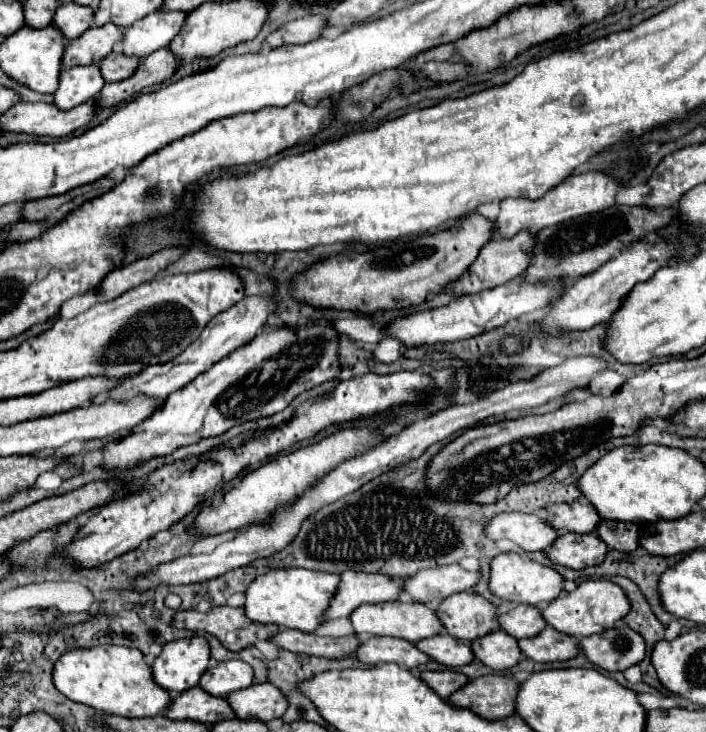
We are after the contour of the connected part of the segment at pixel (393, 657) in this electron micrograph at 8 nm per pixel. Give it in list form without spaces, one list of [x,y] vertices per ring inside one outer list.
[[[375,636],[363,642],[359,650],[355,652],[355,656],[363,664],[393,662],[393,664],[407,666],[407,668],[415,668],[415,666],[431,662],[431,658],[425,652],[421,652],[413,642],[401,640],[401,638],[389,638],[389,636],[385,638]]]

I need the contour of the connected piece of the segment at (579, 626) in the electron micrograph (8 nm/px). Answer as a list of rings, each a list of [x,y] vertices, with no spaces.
[[[587,580],[579,584],[573,592],[561,594],[559,598],[555,598],[555,602],[549,602],[541,608],[541,614],[549,626],[563,634],[571,634],[577,640],[615,628],[615,622],[625,618],[629,612],[631,602],[627,594],[623,594],[623,590],[609,580]]]

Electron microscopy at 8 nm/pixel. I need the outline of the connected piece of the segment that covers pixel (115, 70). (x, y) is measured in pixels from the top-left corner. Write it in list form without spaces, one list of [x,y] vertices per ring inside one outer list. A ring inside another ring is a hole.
[[[111,52],[101,60],[99,68],[103,68],[105,82],[121,82],[129,78],[139,66],[139,56],[125,56],[123,52]]]

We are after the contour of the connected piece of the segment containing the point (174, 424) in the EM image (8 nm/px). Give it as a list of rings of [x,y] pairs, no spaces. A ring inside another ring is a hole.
[[[317,322],[311,326],[303,326],[303,328],[297,328],[297,332],[287,326],[269,324],[251,342],[243,344],[241,348],[237,348],[235,352],[231,352],[217,364],[213,364],[207,372],[199,374],[199,378],[195,378],[181,390],[175,390],[173,394],[169,394],[167,400],[163,402],[163,406],[159,410],[155,410],[139,426],[135,426],[131,434],[127,434],[125,438],[119,438],[119,440],[109,440],[101,450],[103,462],[99,464],[99,468],[107,470],[107,472],[131,470],[137,464],[147,462],[155,456],[169,456],[177,448],[195,444],[201,438],[219,436],[237,424],[245,424],[249,420],[257,420],[257,418],[281,412],[297,394],[301,394],[313,386],[319,386],[327,380],[339,378],[339,374],[341,374],[341,368],[337,362],[337,332],[333,330],[333,326],[329,322]]]

